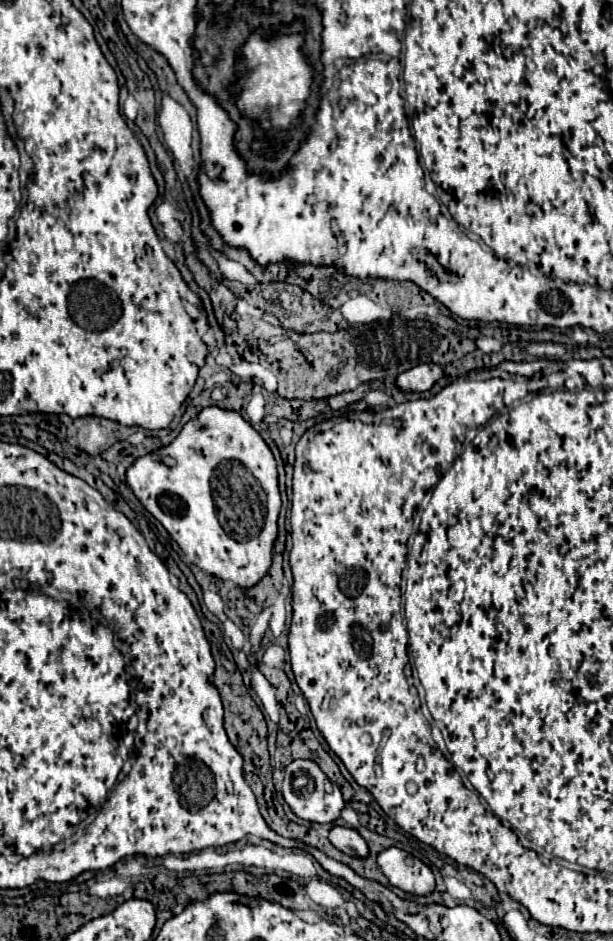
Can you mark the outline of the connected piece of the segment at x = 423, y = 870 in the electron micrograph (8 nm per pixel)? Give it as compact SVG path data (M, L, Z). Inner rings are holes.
M389 848L377 856L377 864L389 882L407 894L429 896L435 890L433 870L405 850Z

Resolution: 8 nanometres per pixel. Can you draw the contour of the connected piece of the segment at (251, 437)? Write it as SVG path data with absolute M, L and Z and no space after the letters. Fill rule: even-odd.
M219 406L203 408L197 418L183 426L181 434L169 446L137 458L137 462L127 470L127 482L139 502L179 544L187 560L203 572L221 580L231 580L239 588L253 588L271 568L273 544L277 540L277 516L281 508L277 462L261 434L239 412L223 410ZM209 508L213 508L219 526L213 522L209 526Z

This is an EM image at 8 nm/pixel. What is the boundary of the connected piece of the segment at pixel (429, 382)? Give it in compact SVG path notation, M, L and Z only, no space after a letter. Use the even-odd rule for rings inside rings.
M431 362L431 364L421 364L403 372L397 378L397 386L401 386L403 390L425 392L425 390L431 390L431 386L441 378L443 378L443 368Z

